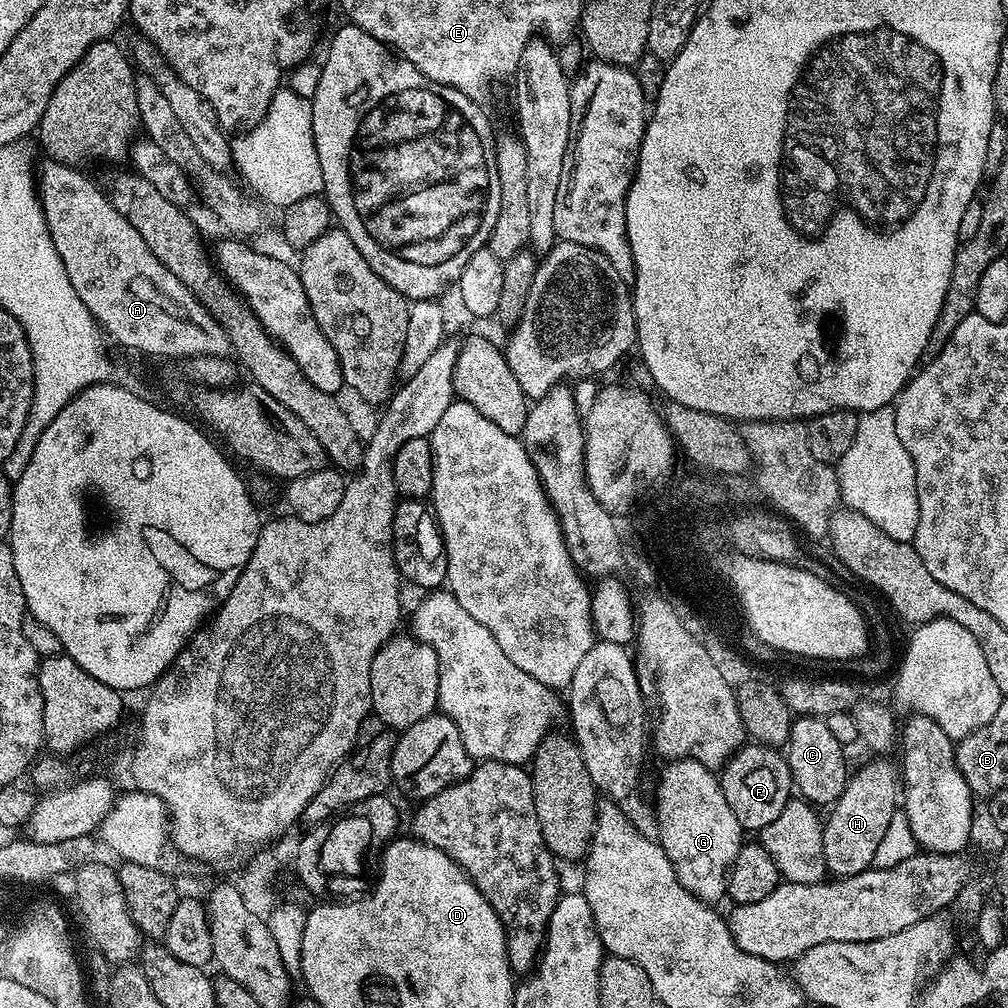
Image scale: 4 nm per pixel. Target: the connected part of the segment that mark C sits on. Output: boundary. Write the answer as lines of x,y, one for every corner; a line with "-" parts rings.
796,716
793,719
786,745
786,759
795,791
808,804
831,806
836,803
842,790
848,785
850,775
850,767
844,761
844,752
845,745
840,744
834,734
830,734
827,719
818,716

